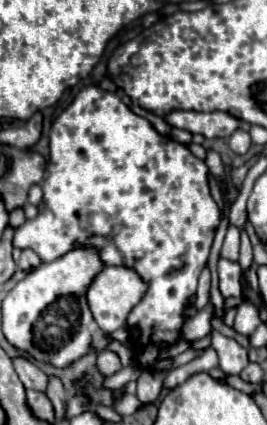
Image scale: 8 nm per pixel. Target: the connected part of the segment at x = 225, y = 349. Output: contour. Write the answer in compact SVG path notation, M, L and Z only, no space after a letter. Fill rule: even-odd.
M212 329L211 335L211 346L218 352L220 368L226 374L240 374L244 370L244 366L248 364L248 350L244 346L240 346L234 338L226 338L214 329Z

